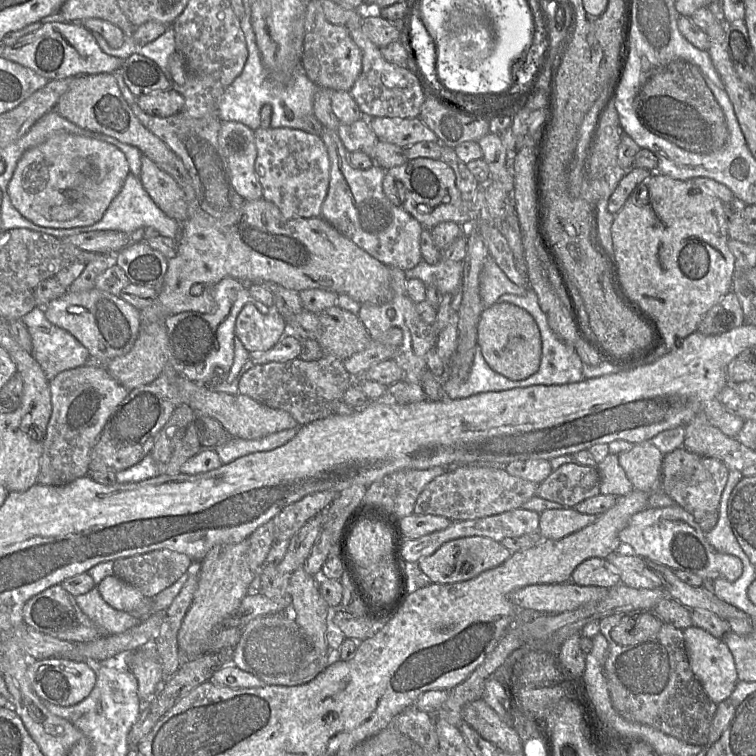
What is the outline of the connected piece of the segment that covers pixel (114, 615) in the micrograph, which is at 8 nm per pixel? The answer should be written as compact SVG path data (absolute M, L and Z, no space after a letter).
M95 586L86 594L75 597L79 608L100 629L104 636L116 635L138 625L142 619L116 610L105 602Z

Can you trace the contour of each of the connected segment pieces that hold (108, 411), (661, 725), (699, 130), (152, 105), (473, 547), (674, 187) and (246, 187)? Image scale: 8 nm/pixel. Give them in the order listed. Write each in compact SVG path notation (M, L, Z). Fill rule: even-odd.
M80 366L65 370L49 381L52 414L43 444L37 483L57 486L89 473L91 452L106 422L128 395L104 366Z
M651 609L622 611L599 620L600 633L608 642L604 673L612 705L625 720L653 727L692 745L705 746L708 742L710 725L718 704L709 698L690 667L684 641L684 630L660 620L660 630L656 635L631 645L620 645L610 636L612 628L624 616L645 614L649 610Z
M682 59L674 60L657 69L649 77L635 97L635 112L646 129L689 152L714 153L723 149L729 139L725 115L707 86L701 69Z
M173 89L154 91L136 98L138 107L146 114L169 117L183 109L184 98Z
M471 536L450 540L432 555L422 557L416 565L432 583L451 584L472 579L485 570L505 562L511 553L500 542L487 537Z
M652 172L652 175L645 181L648 188L648 197L646 200L639 199L639 195L633 191L621 210L615 214L614 221L611 226L611 237L613 243L613 262L619 281L619 285L624 294L632 301L638 303L642 308L648 311L655 318L659 330L663 336L663 341L667 352L678 347L684 338L697 331L699 323L703 316L710 310L719 300L725 296L732 288L732 276L735 266L735 258L727 246L728 233L725 220L723 202L712 195L700 191L698 186L692 186L690 181L677 180Z
M223 122L218 142L235 191L245 200L262 198L262 187L254 170L257 155L254 131L239 122Z

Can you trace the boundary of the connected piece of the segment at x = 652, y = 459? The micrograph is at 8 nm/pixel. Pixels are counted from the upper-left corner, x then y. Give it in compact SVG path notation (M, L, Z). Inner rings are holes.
M642 441L619 453L618 461L634 489L652 493L661 488L663 456L650 441Z

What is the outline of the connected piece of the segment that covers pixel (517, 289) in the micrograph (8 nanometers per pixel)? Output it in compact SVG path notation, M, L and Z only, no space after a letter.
M488 254L479 274L479 294L485 308L496 303L505 293L525 295L526 288L512 282Z

